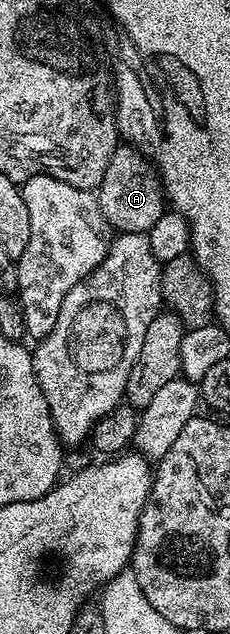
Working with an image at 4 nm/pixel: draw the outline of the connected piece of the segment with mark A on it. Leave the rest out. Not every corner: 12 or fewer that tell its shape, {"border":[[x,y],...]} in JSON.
{"border":[[119,144],[96,197],[118,234],[146,234],[168,206],[153,162]]}

